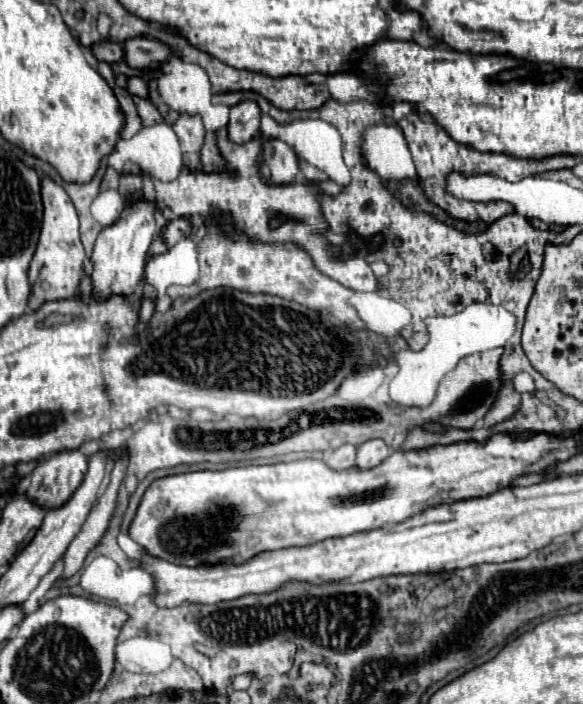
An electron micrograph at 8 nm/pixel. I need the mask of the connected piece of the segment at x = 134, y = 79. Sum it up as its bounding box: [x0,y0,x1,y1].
[128,76,148,98]

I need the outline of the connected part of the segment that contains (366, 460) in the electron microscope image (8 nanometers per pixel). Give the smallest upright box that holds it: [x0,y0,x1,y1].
[356,440,392,470]

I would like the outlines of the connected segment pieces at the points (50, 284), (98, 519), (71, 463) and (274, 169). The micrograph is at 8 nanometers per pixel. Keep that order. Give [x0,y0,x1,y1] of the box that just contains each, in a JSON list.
[[28,178,84,310],[62,456,128,578],[24,450,86,510],[260,138,298,184]]

